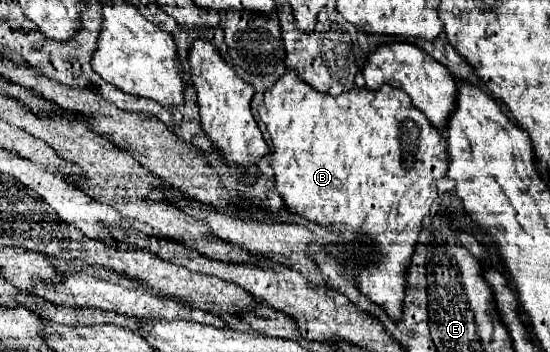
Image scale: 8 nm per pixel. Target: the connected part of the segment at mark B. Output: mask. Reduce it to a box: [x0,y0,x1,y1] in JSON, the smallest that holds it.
[258,69,448,319]

